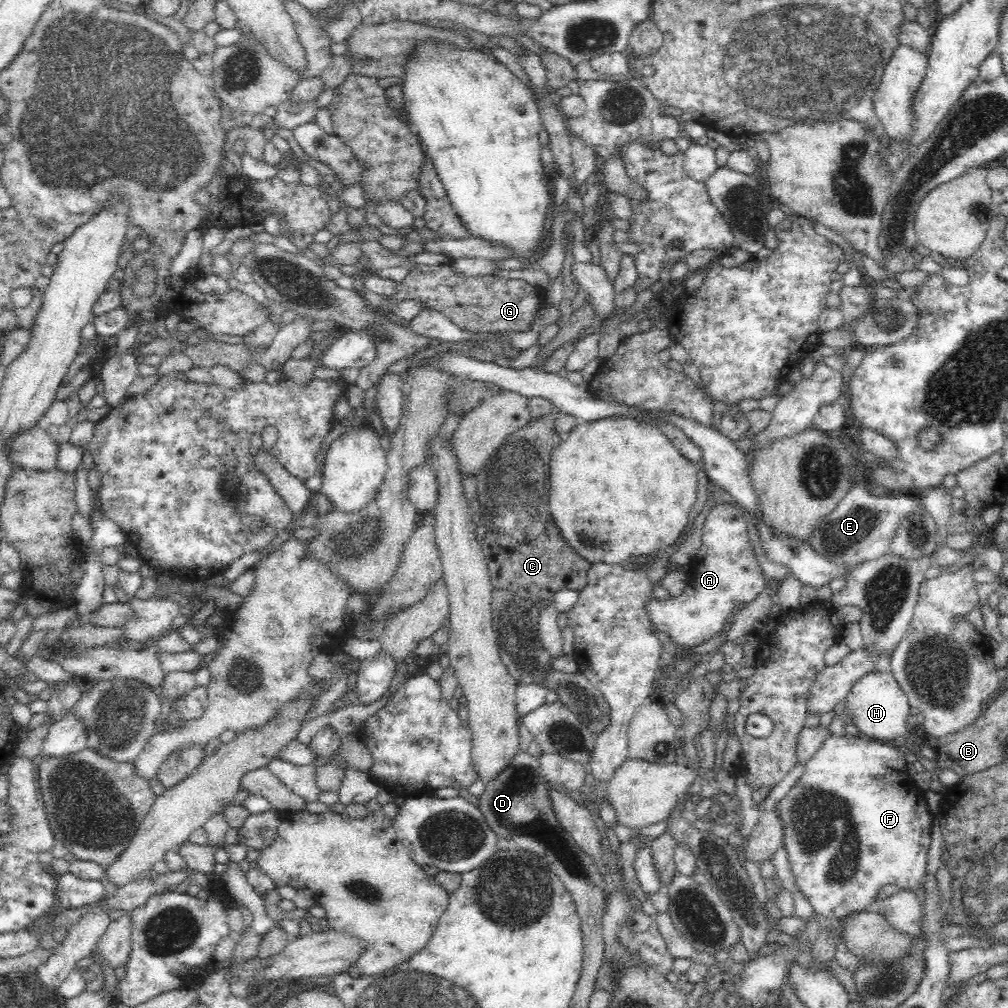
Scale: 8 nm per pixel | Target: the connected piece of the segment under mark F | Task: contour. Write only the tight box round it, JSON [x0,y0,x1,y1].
[775,735,933,918]

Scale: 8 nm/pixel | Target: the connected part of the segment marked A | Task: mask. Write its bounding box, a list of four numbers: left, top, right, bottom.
[645,502,768,648]

